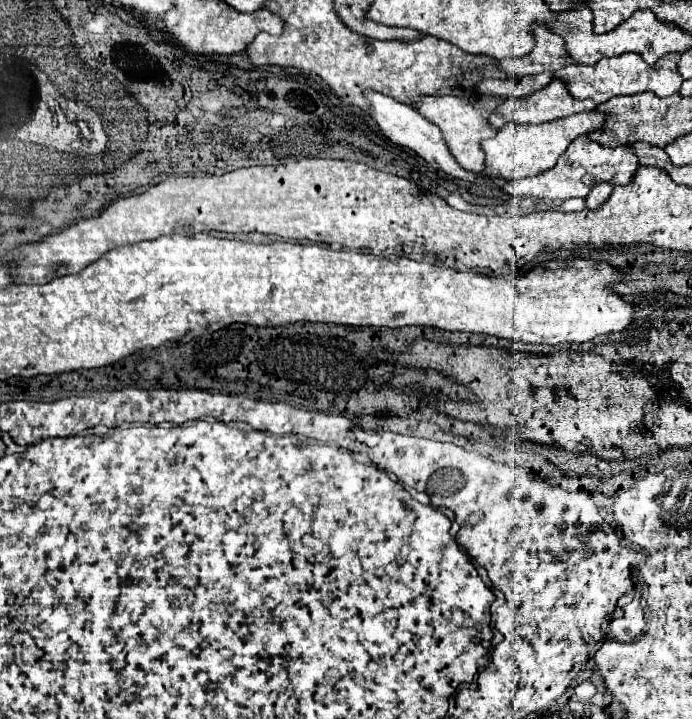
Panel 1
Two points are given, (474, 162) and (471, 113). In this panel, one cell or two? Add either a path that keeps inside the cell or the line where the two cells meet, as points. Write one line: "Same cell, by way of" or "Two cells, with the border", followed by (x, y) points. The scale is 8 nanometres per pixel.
Same cell, by way of (472, 138)

